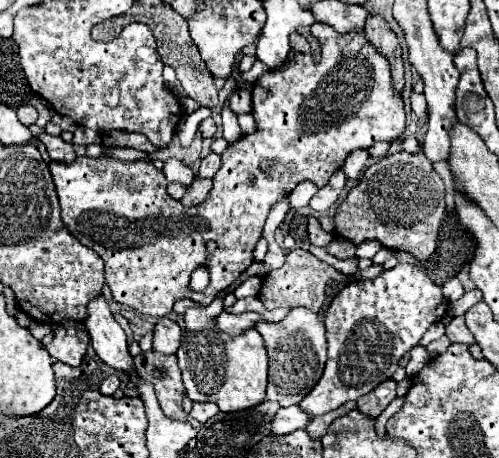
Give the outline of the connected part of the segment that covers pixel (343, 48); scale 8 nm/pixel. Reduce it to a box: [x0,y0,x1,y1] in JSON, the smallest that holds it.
[48,22,406,318]

